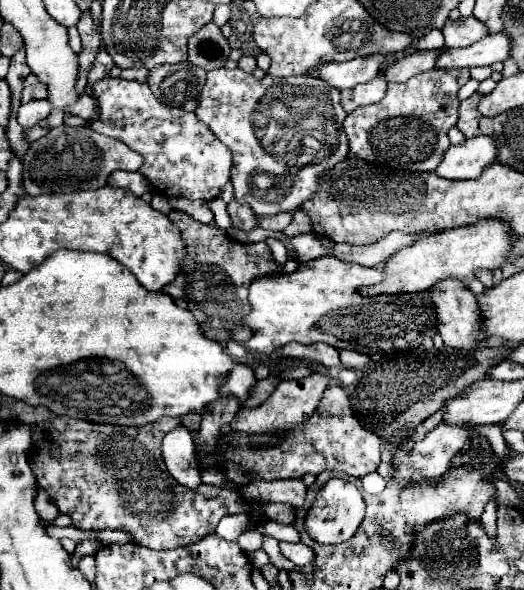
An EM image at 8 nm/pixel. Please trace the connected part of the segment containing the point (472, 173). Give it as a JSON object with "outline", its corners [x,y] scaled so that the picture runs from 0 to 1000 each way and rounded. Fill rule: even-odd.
{"outline":[[[912,231],[859,247],[836,278],[832,295],[855,305],[897,305],[912,302],[939,275],[947,275],[947,244],[931,231]]]}

